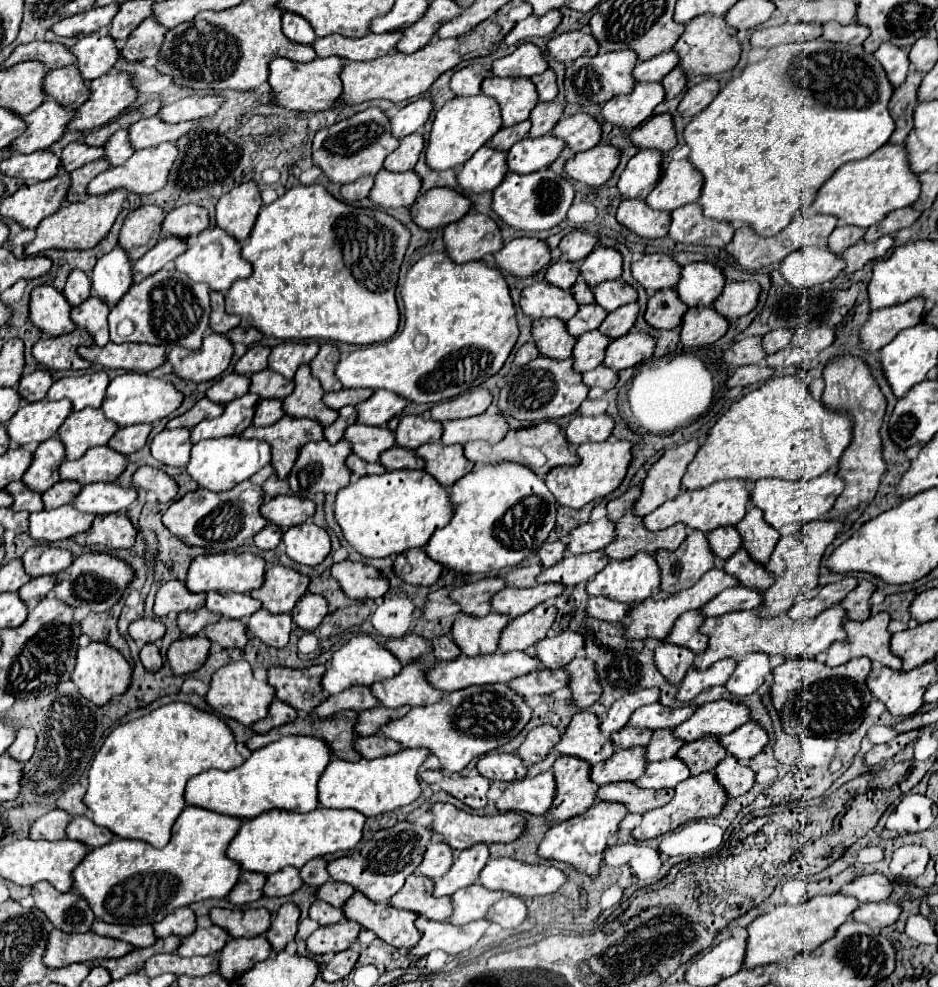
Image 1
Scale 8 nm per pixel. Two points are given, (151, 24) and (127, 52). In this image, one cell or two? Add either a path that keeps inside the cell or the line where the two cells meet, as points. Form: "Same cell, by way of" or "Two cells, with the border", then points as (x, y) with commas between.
Same cell, by way of (132, 44)

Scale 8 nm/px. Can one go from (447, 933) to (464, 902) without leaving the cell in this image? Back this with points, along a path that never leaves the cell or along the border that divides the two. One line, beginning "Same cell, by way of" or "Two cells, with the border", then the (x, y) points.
Two cells, with the border (448, 921), (452, 924), (457, 924), (458, 926), (465, 926), (466, 924), (470, 924), (470, 922), (475, 922), (486, 917)

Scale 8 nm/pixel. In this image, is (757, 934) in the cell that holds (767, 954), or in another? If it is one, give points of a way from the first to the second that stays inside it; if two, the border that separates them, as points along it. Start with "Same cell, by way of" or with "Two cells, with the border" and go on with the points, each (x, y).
Same cell, by way of (754, 947)

